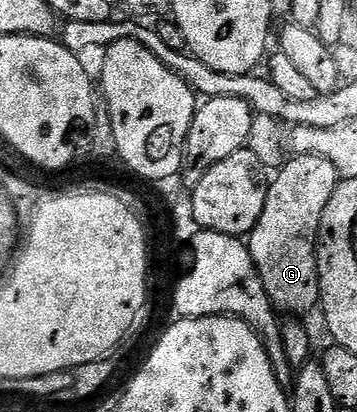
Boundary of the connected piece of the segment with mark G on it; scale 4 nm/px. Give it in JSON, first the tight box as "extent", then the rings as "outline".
{"extent":[247,152,339,315],"outline":[[[304,152],[293,156],[297,157],[290,156],[276,170],[277,178],[268,182],[263,213],[259,215],[255,227],[247,234],[249,254],[257,268],[259,279],[267,291],[269,302],[281,315],[301,315],[297,313],[318,308],[321,292],[317,282],[317,232],[321,226],[323,211],[339,184],[337,169],[327,159]]]}

